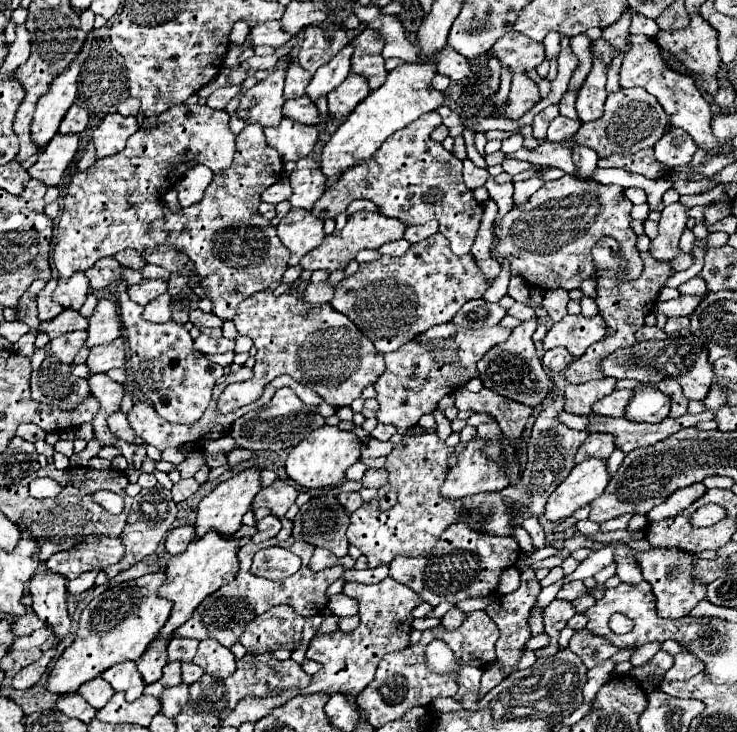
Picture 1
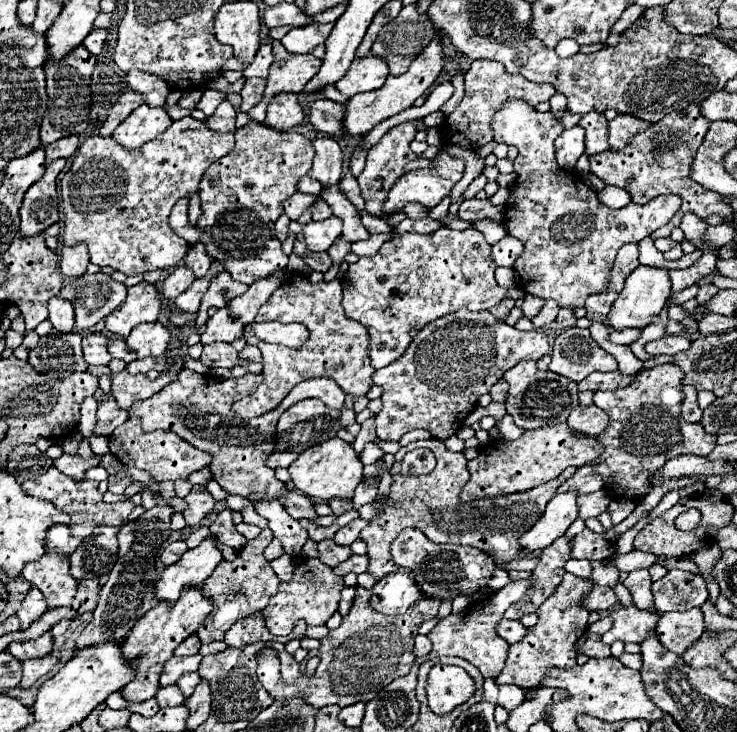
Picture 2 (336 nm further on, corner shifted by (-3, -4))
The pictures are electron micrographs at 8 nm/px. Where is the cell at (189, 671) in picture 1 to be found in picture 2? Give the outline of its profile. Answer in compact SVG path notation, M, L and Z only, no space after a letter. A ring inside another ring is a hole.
M190 673L190 675L184 675L184 677L180 677L176 685L182 689L184 697L188 699L188 697L194 693L194 687L196 687L198 683L200 683L200 675L198 675L198 673Z

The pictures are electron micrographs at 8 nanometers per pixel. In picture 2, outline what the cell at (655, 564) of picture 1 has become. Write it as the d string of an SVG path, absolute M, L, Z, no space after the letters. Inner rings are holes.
M698 607L684 613L664 613L658 619L660 643L676 655L682 655L704 631L704 617Z

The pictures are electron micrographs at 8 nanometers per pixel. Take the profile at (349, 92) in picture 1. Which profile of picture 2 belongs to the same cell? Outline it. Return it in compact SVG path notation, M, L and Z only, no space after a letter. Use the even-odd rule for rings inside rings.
M370 53L362 59L354 59L348 73L336 83L336 89L348 97L364 91L374 91L384 85L388 77L388 65L382 57Z

